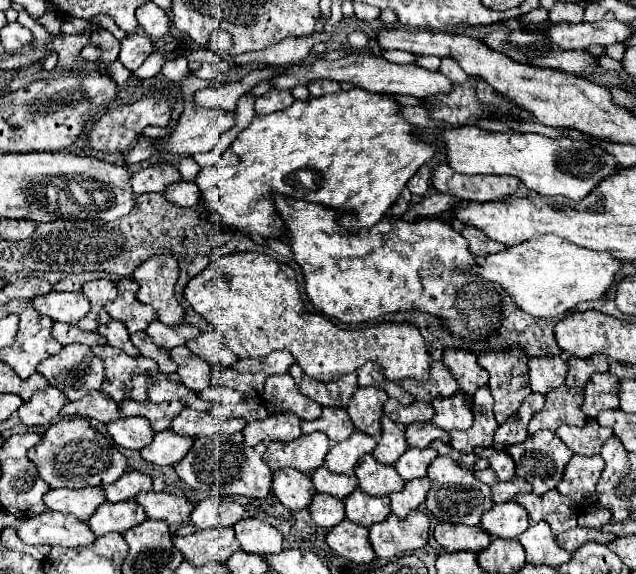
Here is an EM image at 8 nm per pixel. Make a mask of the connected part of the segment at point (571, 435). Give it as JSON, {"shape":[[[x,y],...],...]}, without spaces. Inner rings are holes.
{"shape":[[[589,419],[585,427],[559,427],[555,435],[573,451],[579,455],[597,455],[601,445],[613,435],[609,427],[599,427],[595,419]]]}

